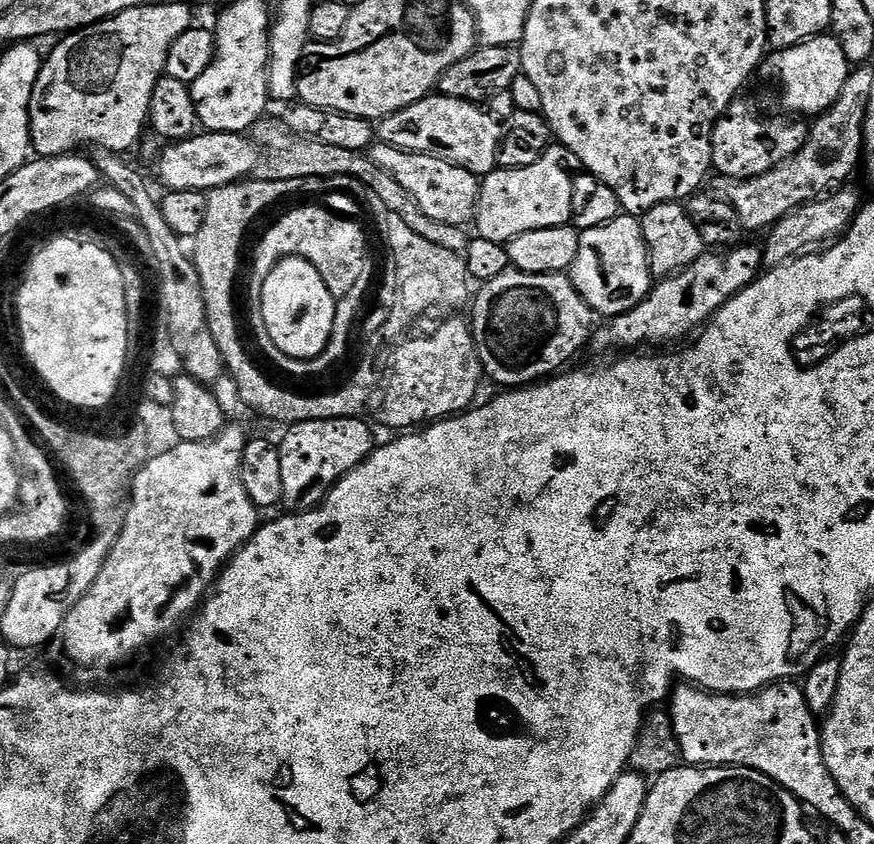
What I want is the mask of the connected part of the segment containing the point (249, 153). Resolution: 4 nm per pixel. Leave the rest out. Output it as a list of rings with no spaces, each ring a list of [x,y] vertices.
[[[201,131],[186,140],[172,142],[160,156],[160,180],[169,192],[194,190],[205,194],[214,188],[251,177],[257,171],[262,160],[262,152],[255,143],[252,144],[238,132]]]

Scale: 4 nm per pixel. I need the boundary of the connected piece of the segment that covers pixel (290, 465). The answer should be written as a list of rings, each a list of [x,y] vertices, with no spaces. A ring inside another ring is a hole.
[[[355,415],[341,416],[335,420],[301,420],[287,429],[284,441],[279,441],[282,458],[282,504],[289,513],[306,512],[324,501],[338,480],[354,470],[373,450],[372,432],[364,420],[356,420]]]

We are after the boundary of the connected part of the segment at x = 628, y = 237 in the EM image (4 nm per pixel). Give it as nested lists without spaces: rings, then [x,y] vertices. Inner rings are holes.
[[[622,214],[606,222],[606,226],[594,226],[594,230],[580,233],[578,258],[572,263],[570,279],[593,313],[611,318],[634,310],[654,286],[641,221],[635,215]]]

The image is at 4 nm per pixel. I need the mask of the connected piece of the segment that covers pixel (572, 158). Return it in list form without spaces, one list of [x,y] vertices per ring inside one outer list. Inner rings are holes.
[[[550,146],[534,162],[534,166],[521,168],[497,167],[495,172],[480,180],[480,197],[476,200],[476,214],[474,225],[476,232],[490,242],[508,245],[518,234],[526,234],[526,230],[542,230],[546,226],[562,226],[569,223],[572,218],[572,171],[577,171],[576,155],[568,148]]]

